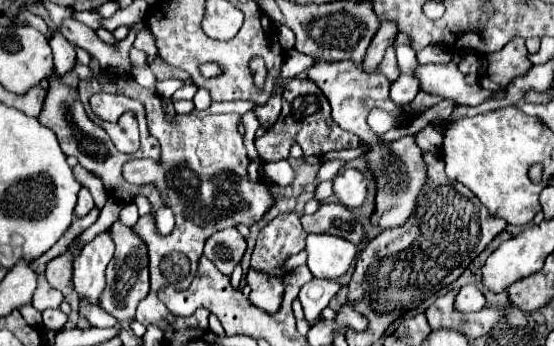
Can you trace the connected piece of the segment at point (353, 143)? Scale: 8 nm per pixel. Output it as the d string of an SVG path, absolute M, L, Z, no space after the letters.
M289 79L285 83L283 91L283 111L273 125L271 131L267 131L263 137L255 139L257 151L261 159L265 161L281 161L289 157L289 149L299 143L305 151L305 155L325 155L329 151L341 151L341 149L355 149L359 145L359 137L343 131L333 119L331 119L331 107L323 91L309 81L309 79Z

